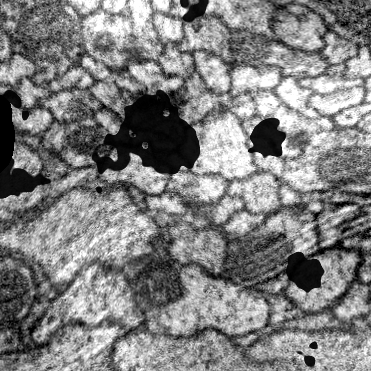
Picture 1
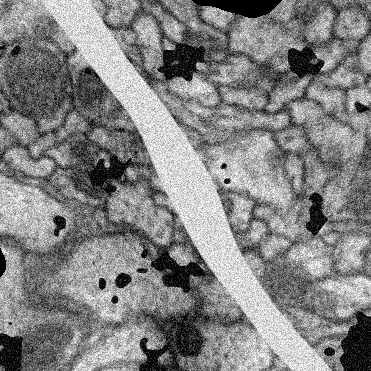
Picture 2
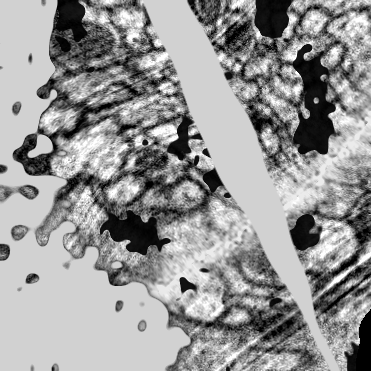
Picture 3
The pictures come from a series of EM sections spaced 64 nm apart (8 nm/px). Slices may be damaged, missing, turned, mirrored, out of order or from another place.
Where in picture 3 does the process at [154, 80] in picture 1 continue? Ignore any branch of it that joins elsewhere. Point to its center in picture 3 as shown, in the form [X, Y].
[167, 88]

